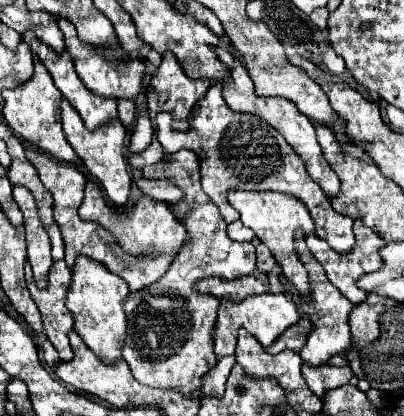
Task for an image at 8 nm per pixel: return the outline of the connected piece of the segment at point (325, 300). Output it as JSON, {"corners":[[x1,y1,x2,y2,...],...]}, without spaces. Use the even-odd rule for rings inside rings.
{"corners":[[297,232,297,236,295,236,295,248,297,248,297,254,299,254,301,262,305,264,307,272,309,272,309,286,311,286,309,288,309,300,305,300,303,312,311,318,311,322,315,326,309,332,305,348,301,350,301,358,307,364,311,364,311,366,323,366,323,364,327,364,327,360,333,354,343,354,345,348,351,346,351,332,349,332,347,318,349,318,349,312,353,310,353,304,329,282,329,278,325,276,325,270,321,268,321,264,307,250,307,246,305,246,305,234,303,232]]}

